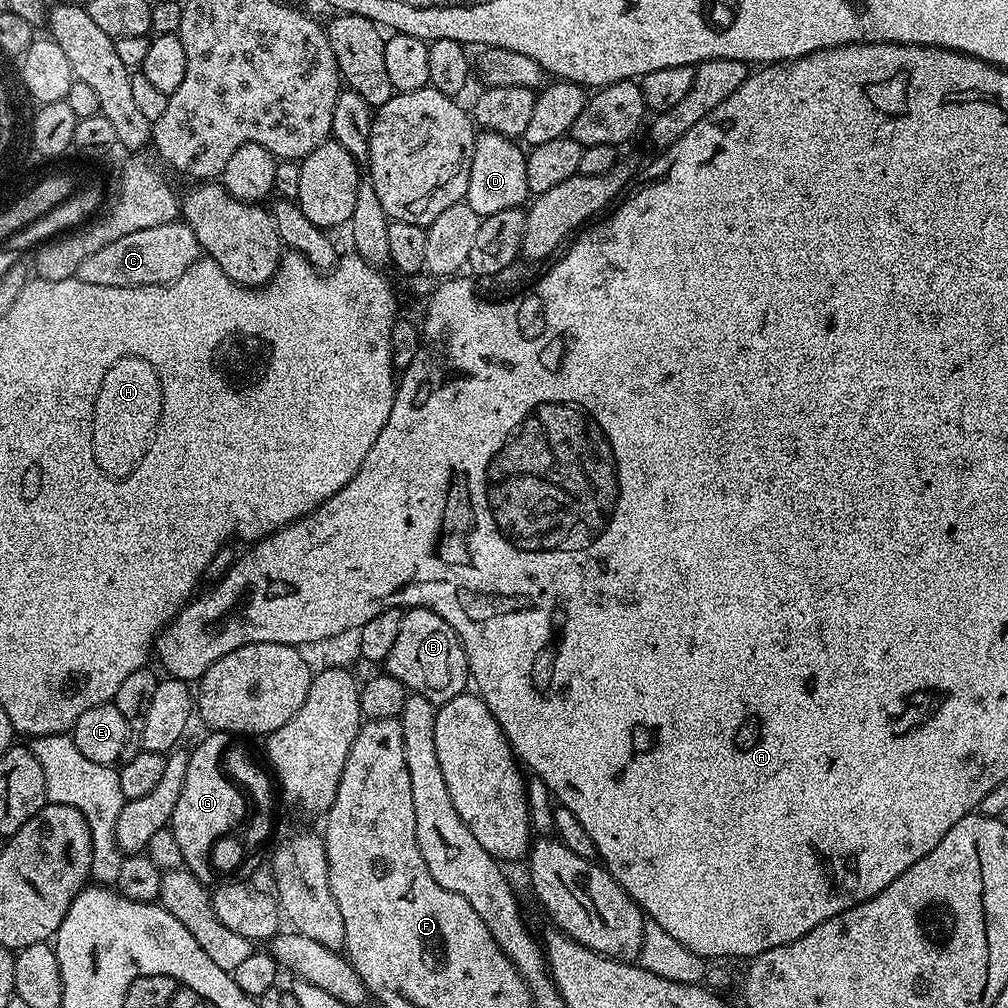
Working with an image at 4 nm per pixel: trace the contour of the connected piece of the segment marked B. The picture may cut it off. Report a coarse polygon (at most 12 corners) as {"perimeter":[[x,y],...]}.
{"perimeter":[[404,612],[387,675],[437,706],[470,684],[458,634]]}

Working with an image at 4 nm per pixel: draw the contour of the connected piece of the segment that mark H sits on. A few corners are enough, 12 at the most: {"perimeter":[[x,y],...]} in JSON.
{"perimeter":[[127,356],[92,401],[92,462],[122,480],[162,414],[160,375]]}

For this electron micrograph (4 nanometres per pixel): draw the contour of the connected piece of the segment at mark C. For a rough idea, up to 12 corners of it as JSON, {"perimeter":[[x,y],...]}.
{"perimeter":[[183,222],[110,242],[78,266],[90,286],[171,284],[202,249]]}

